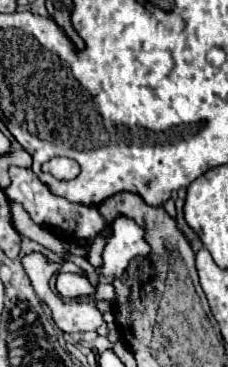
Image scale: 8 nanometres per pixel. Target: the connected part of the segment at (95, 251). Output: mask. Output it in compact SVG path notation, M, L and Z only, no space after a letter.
M95 239L95 243L89 249L89 255L87 255L87 261L93 267L99 267L99 263L101 263L101 251L103 251L103 239Z

